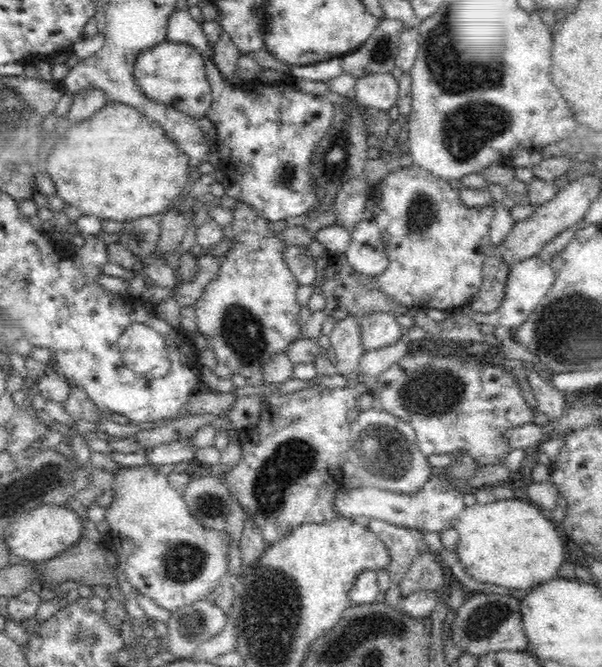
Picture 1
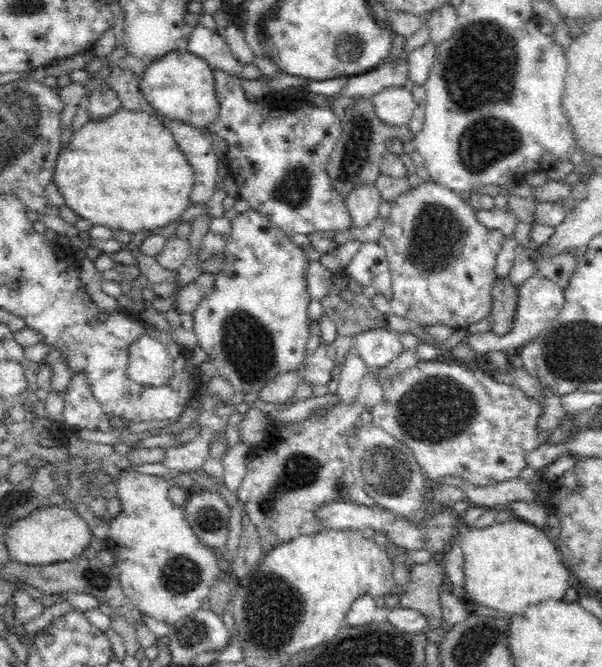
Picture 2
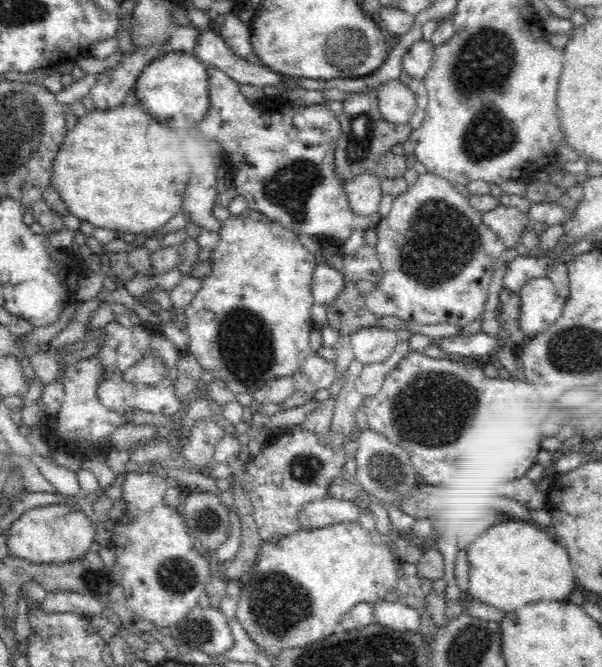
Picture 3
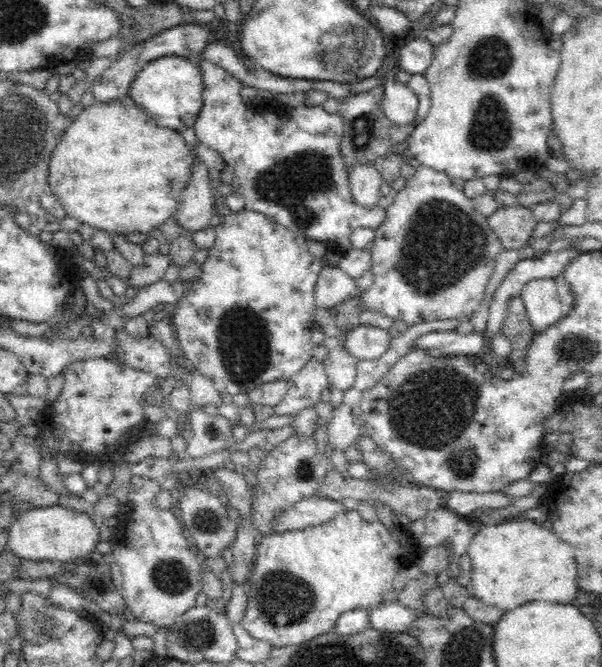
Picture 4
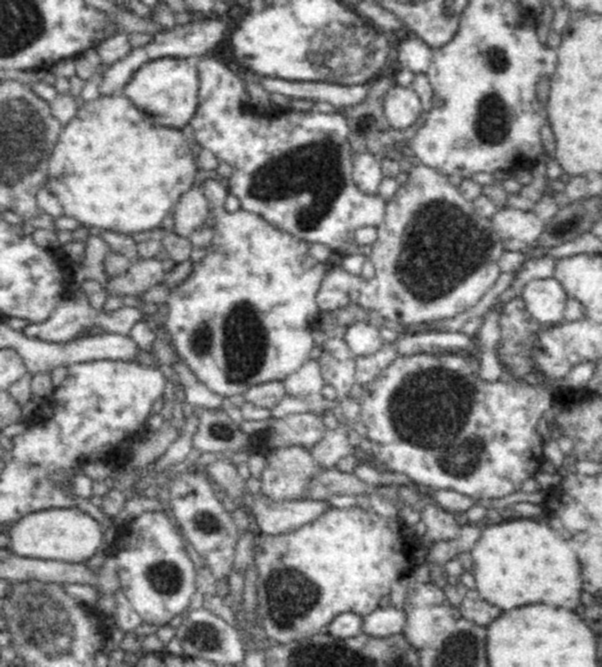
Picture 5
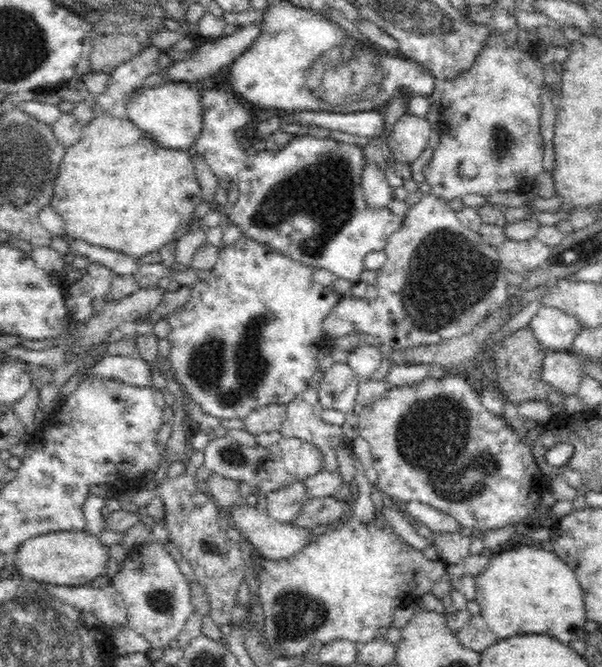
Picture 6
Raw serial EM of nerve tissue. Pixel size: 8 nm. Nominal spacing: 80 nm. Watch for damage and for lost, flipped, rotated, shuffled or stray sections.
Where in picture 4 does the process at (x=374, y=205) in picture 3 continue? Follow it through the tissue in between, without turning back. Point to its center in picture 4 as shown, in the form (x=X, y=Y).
(x=366, y=185)

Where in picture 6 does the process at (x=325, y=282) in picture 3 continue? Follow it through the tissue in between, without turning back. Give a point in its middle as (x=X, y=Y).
(x=439, y=281)

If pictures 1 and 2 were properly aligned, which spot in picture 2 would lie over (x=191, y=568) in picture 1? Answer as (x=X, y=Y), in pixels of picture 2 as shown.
(x=190, y=579)

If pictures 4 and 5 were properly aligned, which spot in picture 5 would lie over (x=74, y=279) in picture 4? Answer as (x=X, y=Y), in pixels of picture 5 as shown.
(x=74, y=279)

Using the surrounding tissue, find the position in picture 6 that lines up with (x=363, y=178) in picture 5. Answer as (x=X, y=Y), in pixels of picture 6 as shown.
(x=369, y=204)

